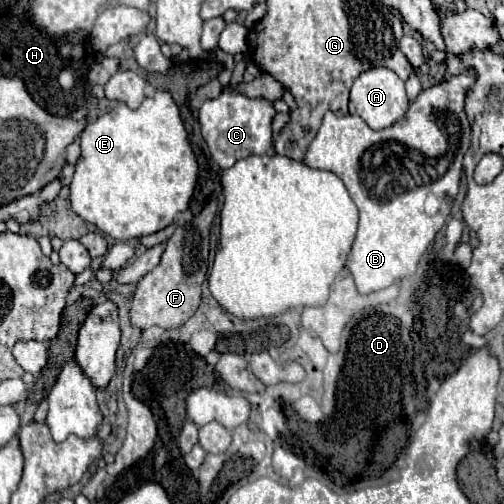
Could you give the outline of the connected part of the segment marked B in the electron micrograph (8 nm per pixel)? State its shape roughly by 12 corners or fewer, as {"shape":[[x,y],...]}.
{"shape":[[470,69],[382,131],[324,115],[304,163],[360,211],[358,293],[414,275],[470,147]]}

